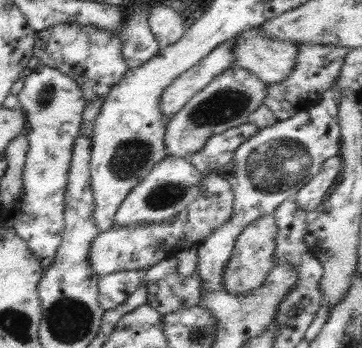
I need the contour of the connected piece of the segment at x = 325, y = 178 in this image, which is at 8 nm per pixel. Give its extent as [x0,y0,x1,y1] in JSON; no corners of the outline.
[294,155,342,212]

